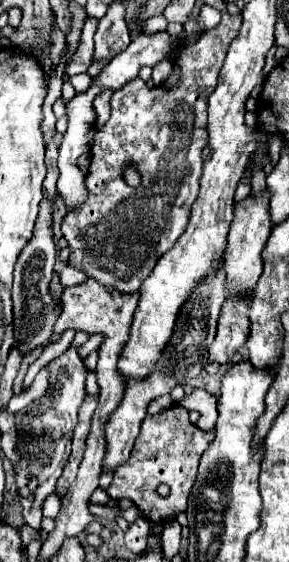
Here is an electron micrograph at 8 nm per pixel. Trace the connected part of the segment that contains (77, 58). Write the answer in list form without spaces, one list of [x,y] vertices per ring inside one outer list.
[[[88,16],[82,28],[82,36],[80,36],[80,44],[78,50],[72,54],[70,62],[66,64],[66,74],[74,76],[80,72],[86,72],[92,64],[92,52],[94,52],[94,32],[98,28],[98,20]]]

